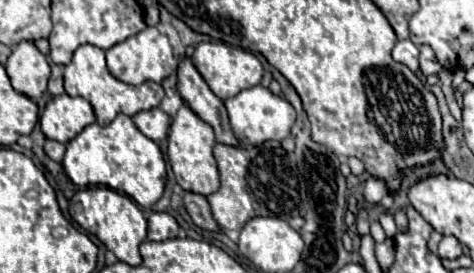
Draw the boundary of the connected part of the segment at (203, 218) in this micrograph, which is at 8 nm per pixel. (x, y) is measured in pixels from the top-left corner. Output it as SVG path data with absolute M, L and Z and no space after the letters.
M183 192L183 204L185 204L191 220L199 228L211 230L211 232L221 232L219 224L215 222L215 218L211 214L211 206L209 206L205 196L199 196L199 194L193 194L193 192Z

